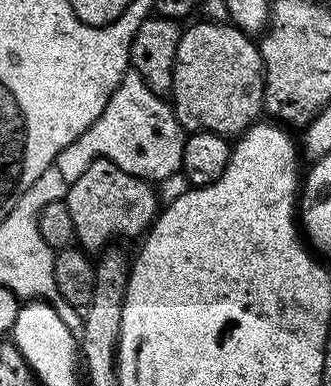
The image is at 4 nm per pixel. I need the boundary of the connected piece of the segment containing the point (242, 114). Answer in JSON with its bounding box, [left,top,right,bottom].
[172,20,266,136]

